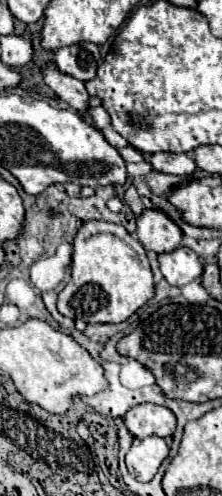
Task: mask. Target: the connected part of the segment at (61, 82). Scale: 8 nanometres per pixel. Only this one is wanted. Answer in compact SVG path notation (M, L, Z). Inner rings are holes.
M54 61L46 63L46 67L42 69L42 75L44 75L44 83L58 95L58 99L66 101L72 109L76 109L82 117L86 117L90 95L86 93L86 87L82 81L76 81L74 77L60 73Z

